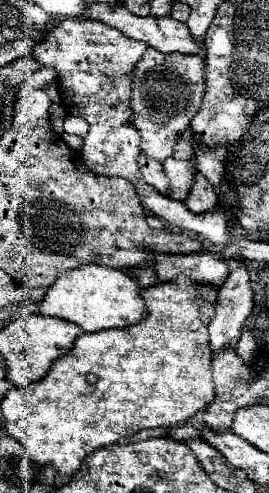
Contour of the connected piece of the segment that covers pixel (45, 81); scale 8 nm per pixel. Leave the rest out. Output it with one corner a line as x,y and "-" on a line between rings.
42,66
42,70
34,72
32,76
28,76
18,88
16,88
16,96
24,90
24,88
32,88
32,90
44,90
48,84
52,84
56,80
56,70
54,68
48,68
48,66

